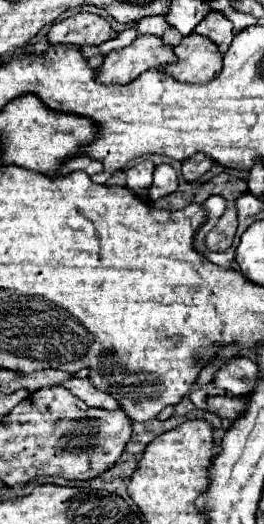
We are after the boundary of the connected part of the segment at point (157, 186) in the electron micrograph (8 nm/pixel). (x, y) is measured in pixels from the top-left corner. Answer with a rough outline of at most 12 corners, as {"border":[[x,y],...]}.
{"border":[[158,165],[148,189],[150,201],[174,193],[178,173],[170,165]]}

